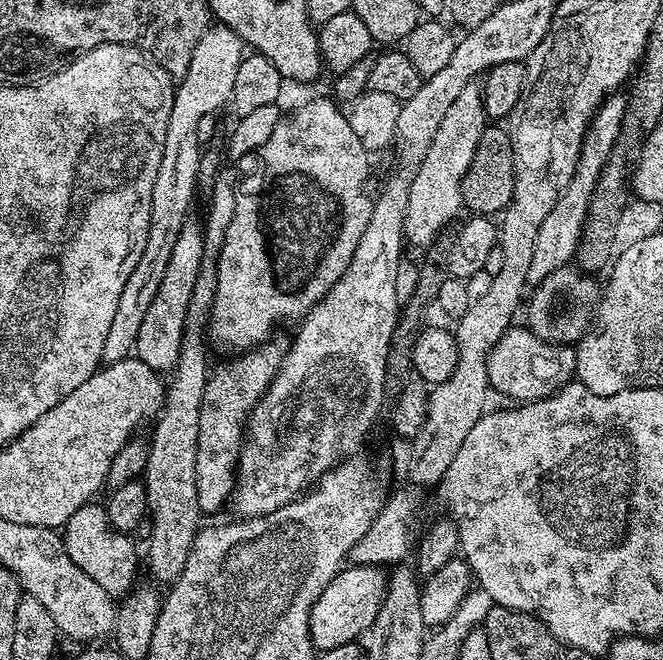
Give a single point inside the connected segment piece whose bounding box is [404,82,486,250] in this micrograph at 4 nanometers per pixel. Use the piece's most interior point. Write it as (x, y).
(435, 196)

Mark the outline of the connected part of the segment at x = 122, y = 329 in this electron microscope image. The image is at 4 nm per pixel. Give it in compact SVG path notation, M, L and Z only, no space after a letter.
M219 22L213 23L198 38L198 46L194 46L194 58L190 58L190 70L175 85L174 106L170 110L170 122L166 122L166 142L162 146L162 163L158 166L158 178L154 181L154 195L150 198L150 234L146 238L146 250L142 250L142 258L138 258L138 266L126 278L126 286L122 286L122 298L118 298L118 310L114 310L114 319L110 321L110 334L106 334L106 346L102 346L103 363L113 364L133 355L138 338L138 330L142 326L142 318L154 302L154 294L158 294L158 285L162 283L162 274L170 262L170 254L174 254L174 246L178 246L178 238L182 234L185 222L190 219L188 212L192 208L192 199L198 196L198 170L202 153L202 145L198 140L198 125L207 115L216 116L219 108L229 103L234 90L234 77L238 75L238 66L244 61L246 45L234 30Z

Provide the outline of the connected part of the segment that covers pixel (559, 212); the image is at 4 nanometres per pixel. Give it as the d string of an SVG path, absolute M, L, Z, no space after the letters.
M620 94L609 96L597 110L596 117L588 127L588 133L584 135L584 145L576 163L574 178L570 178L566 190L560 192L558 202L554 202L554 210L546 214L542 227L538 229L538 239L534 241L534 255L530 261L529 285L540 284L550 274L554 274L554 270L573 263L576 248L583 234L583 226L587 220L588 203L591 202L591 196L595 192L599 172L607 166L611 152L618 148L620 128L625 113L626 100Z

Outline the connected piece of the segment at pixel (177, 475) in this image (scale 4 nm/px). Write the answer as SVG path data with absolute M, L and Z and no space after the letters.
M227 170L217 174L216 182L209 197L208 218L204 218L204 249L202 250L202 266L198 266L198 279L194 281L194 294L190 294L190 306L186 306L186 322L182 334L182 350L174 362L176 373L166 384L164 406L155 417L156 429L152 432L148 445L148 461L142 475L142 483L148 495L148 516L152 520L152 537L148 540L148 564L152 567L152 576L157 585L171 586L182 574L186 566L186 558L190 558L190 546L194 546L194 538L202 527L202 513L198 506L198 482L196 481L196 455L198 454L198 414L202 414L202 394L208 385L210 364L208 368L208 321L212 318L212 307L218 290L218 258L222 250L222 242L226 242L226 230L230 230L230 218L234 218L236 205L236 184L234 176Z

